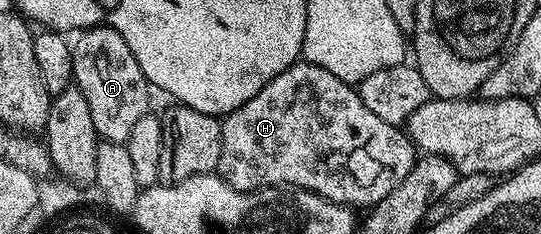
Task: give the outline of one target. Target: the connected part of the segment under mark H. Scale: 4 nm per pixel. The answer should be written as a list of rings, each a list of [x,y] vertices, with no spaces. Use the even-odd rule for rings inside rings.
[[[305,61],[293,63],[280,73],[252,101],[221,120],[222,148],[217,174],[237,191],[259,191],[262,187],[298,187],[348,208],[369,209],[384,201],[396,185],[412,173],[416,162],[414,142],[401,126],[376,117],[351,84],[332,77],[328,69]]]

